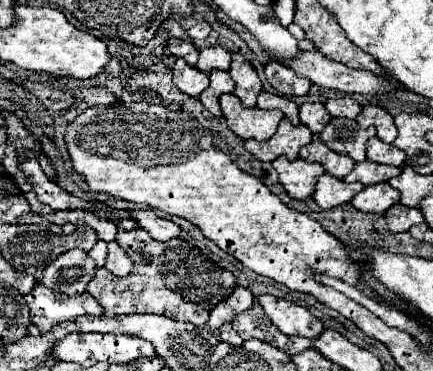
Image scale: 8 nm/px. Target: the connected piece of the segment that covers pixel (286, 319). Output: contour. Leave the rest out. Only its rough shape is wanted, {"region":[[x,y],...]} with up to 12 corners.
{"region":[[260,296],[272,324],[288,336],[316,340],[322,322],[306,308]]}

